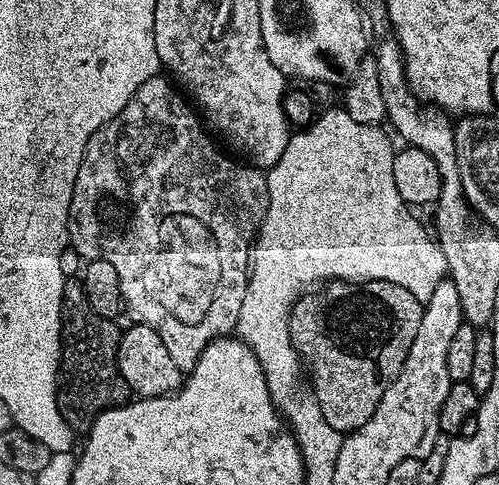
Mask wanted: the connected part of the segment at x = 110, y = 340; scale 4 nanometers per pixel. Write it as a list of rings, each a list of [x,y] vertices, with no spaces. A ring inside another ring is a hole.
[[[67,278],[60,304],[62,324],[62,366],[58,377],[58,407],[64,421],[76,433],[89,428],[100,412],[120,407],[131,398],[130,386],[118,368],[118,342],[122,336],[119,324],[100,317],[86,296],[83,280]]]

